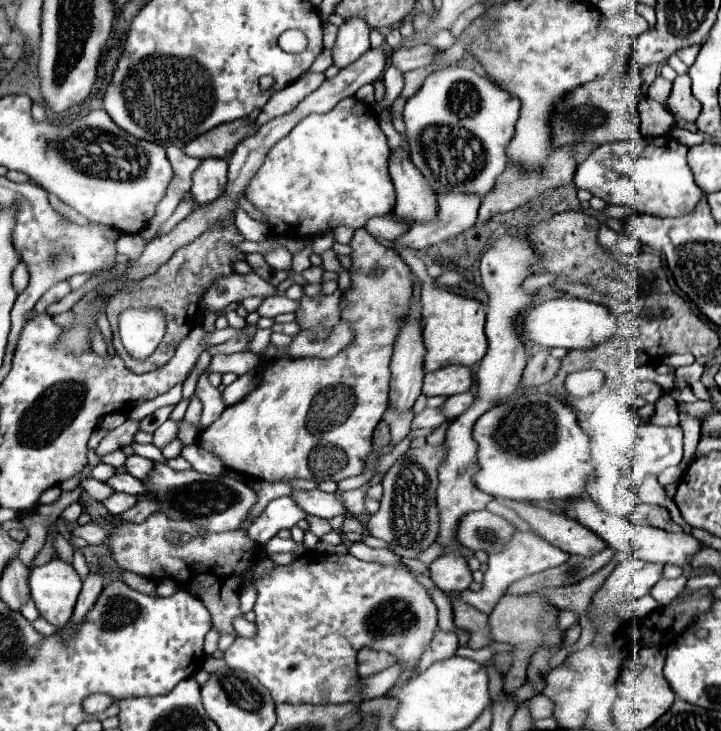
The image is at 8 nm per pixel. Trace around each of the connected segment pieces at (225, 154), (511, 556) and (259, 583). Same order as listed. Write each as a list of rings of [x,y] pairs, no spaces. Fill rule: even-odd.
[[[240,118],[240,120],[234,120],[234,122],[228,122],[228,124],[220,124],[216,128],[212,128],[210,132],[202,134],[200,138],[192,140],[184,152],[188,156],[194,156],[194,158],[230,158],[234,148],[248,136],[256,134],[256,124],[250,122],[248,118]]]
[[[516,532],[512,536],[512,542],[508,542],[508,546],[504,550],[500,550],[498,554],[488,554],[488,568],[484,572],[484,586],[480,592],[472,592],[472,590],[464,590],[460,594],[460,600],[474,606],[476,610],[484,612],[484,614],[490,614],[494,610],[494,606],[498,604],[498,600],[506,594],[508,586],[530,576],[530,574],[536,574],[536,572],[542,572],[542,570],[548,570],[548,568],[554,568],[554,566],[560,566],[564,564],[566,560],[570,558],[568,552],[548,544],[544,538],[532,534],[532,532]]]
[[[306,552],[302,556],[298,556],[292,564],[286,564],[286,566],[276,566],[272,572],[264,574],[262,578],[256,578],[254,580],[254,586],[256,586],[256,592],[258,592],[258,598],[256,598],[256,604],[254,604],[254,612],[256,612],[256,634],[252,638],[236,638],[236,642],[224,652],[224,660],[230,668],[234,670],[244,670],[248,674],[254,674],[262,686],[266,686],[274,698],[276,704],[302,704],[302,702],[308,702],[308,704],[344,704],[344,702],[360,702],[358,698],[358,672],[357,672],[357,654],[360,648],[376,648],[378,652],[388,652],[392,656],[398,658],[398,664],[404,666],[402,674],[398,676],[396,684],[388,690],[388,694],[384,694],[384,698],[394,698],[396,696],[396,686],[402,686],[412,674],[414,674],[414,668],[418,664],[418,658],[420,654],[424,652],[424,646],[428,646],[428,642],[434,638],[434,632],[438,628],[438,616],[436,616],[436,604],[432,602],[428,590],[416,580],[414,572],[404,566],[402,562],[396,562],[396,564],[378,564],[378,562],[364,562],[364,560],[358,560],[350,554],[322,554],[322,552]]]

